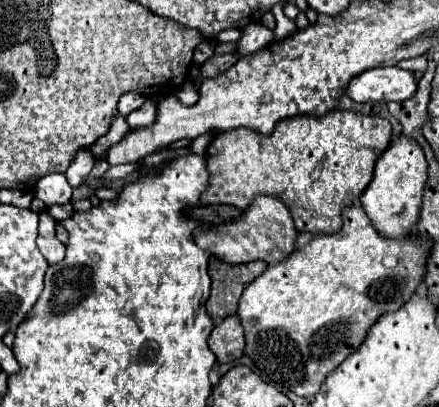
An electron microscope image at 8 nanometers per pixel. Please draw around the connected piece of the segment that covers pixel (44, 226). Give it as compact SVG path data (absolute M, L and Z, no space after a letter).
M48 211L40 213L40 235L38 235L38 247L48 263L60 263L64 259L64 245L54 235L54 219Z

